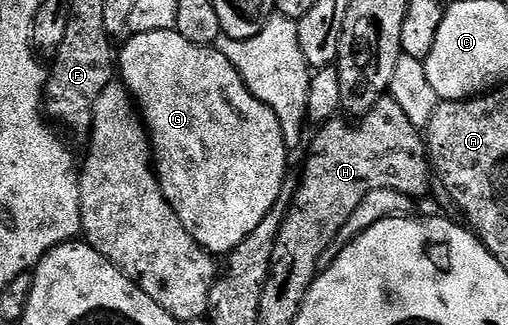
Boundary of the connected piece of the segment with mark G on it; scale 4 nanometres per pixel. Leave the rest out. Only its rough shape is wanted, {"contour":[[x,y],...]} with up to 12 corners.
{"contour":[[135,33],[119,80],[187,234],[263,222],[289,152],[216,47]]}

